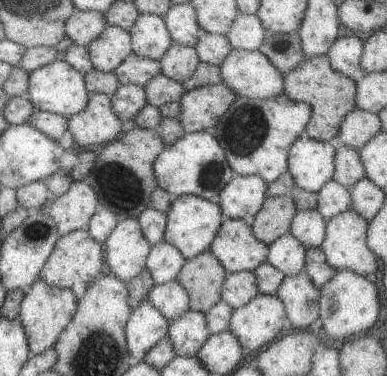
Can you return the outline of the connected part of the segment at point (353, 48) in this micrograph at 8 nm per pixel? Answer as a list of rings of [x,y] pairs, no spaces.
[[[354,35],[339,36],[329,45],[325,56],[335,72],[356,81],[364,73],[358,63],[362,46]]]

